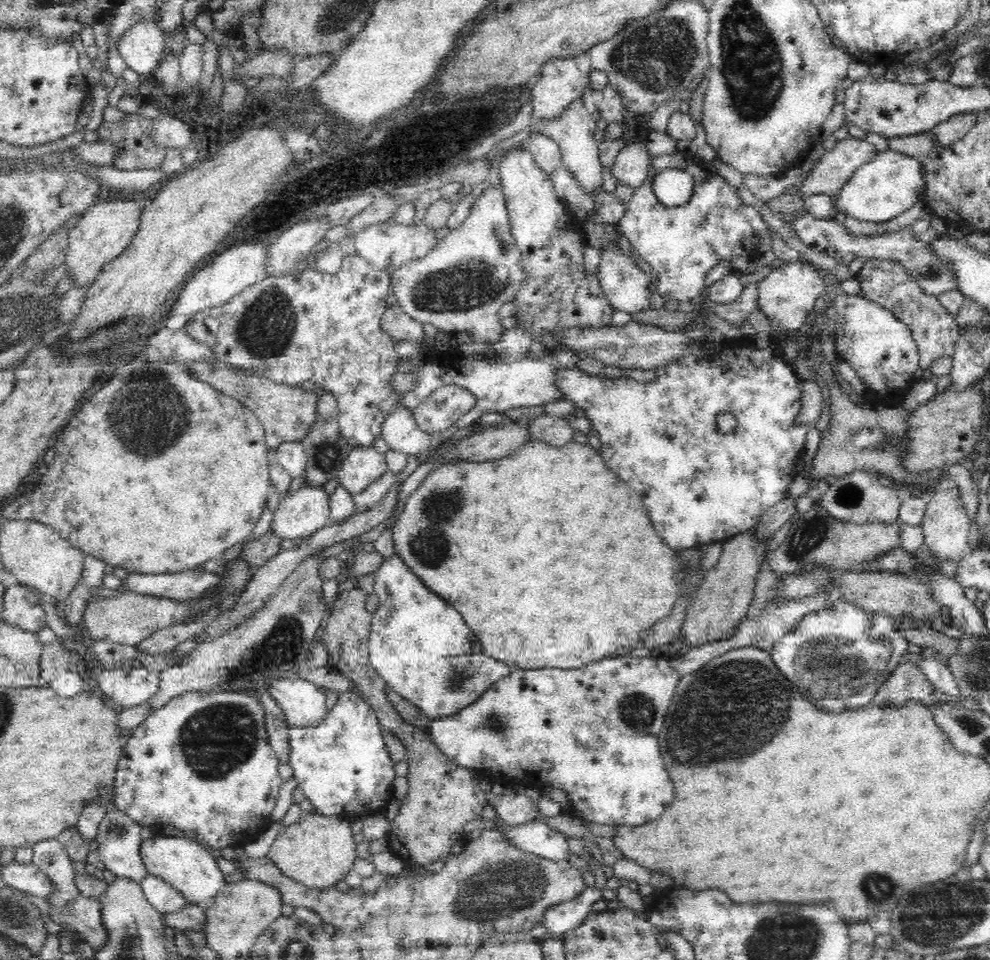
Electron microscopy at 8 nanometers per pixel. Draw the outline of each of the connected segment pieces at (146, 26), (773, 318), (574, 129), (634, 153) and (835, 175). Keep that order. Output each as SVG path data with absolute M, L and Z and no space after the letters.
M136 22L120 40L118 50L128 68L150 76L167 56L166 35L154 22Z
M799 260L794 263L783 262L758 283L758 309L770 320L771 327L782 328L788 334L793 330L796 332L794 337L788 335L785 345L780 348L782 353L791 357L791 361L798 357L798 330L809 318L816 300L825 296L826 284L822 275L819 268L815 269L808 262Z
M582 97L573 100L555 117L540 119L538 124L534 124L533 130L556 142L561 152L561 166L574 177L580 190L586 192L586 196L596 199L598 192L604 190L606 168L602 166L602 159L600 159L601 138L598 126L596 126L596 118L584 106Z
M644 141L626 144L609 170L618 185L637 189L644 184L644 179L648 176L651 159Z
M848 136L838 140L805 176L800 192L804 197L818 193L836 196L858 168L870 162L877 152L866 139Z

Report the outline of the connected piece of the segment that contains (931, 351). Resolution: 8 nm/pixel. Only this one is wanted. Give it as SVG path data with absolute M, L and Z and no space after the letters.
M877 257L865 259L863 268L854 277L860 281L861 298L870 300L891 312L911 330L920 349L920 368L928 369L937 358L953 356L962 327L957 318L942 305L938 296L922 291L920 284L911 279L909 273L899 263Z

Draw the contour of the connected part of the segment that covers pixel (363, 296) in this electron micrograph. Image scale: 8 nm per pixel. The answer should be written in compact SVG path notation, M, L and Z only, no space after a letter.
M358 254L355 256L348 256L341 265L338 273L334 275L326 275L320 273L310 263L303 265L301 268L290 274L282 275L281 277L269 277L262 280L262 283L254 284L246 291L243 291L238 296L234 296L232 300L222 304L222 306L215 306L206 308L198 314L194 314L184 326L186 331L194 338L198 338L210 345L218 355L220 362L235 367L242 368L246 373L266 377L267 379L279 382L280 384L303 385L304 382L311 380L320 391L330 391L336 397L339 413L337 419L339 420L339 431L342 438L352 446L352 448L368 448L373 447L376 438L382 437L382 426L384 426L386 418L396 410L397 407L402 407L404 404L404 397L400 392L394 389L392 382L393 377L400 374L400 360L404 358L398 354L398 339L394 338L389 332L382 329L382 318L388 308L388 289L391 286L391 275L389 272L384 272L375 268L368 260L362 258Z

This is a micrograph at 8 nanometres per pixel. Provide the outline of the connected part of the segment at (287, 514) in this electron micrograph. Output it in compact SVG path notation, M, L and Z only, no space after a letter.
M322 486L300 487L280 500L270 530L284 539L310 536L327 526L329 512L330 496Z

